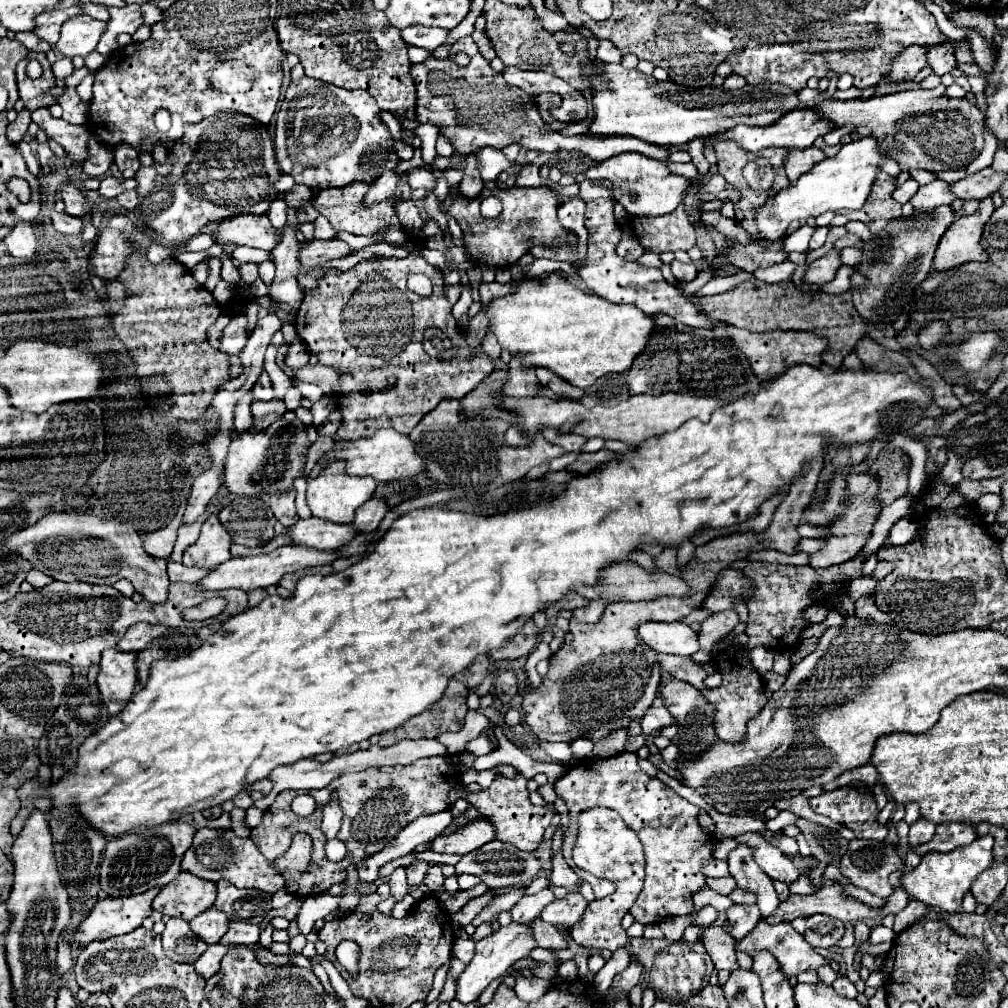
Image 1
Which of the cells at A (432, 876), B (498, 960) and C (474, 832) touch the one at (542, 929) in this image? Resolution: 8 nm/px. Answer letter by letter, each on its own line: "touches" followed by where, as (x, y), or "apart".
A: apart
B: touches (533, 933)
C: apart

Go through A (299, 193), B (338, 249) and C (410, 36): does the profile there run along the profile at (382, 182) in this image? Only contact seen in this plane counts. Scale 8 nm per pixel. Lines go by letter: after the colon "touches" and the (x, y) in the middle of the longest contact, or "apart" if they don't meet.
A: apart
B: apart
C: apart

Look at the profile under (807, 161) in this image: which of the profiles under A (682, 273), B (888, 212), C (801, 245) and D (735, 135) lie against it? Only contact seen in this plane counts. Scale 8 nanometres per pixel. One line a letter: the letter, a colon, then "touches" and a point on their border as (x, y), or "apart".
A: apart
B: apart
C: apart
D: touches (799, 147)

